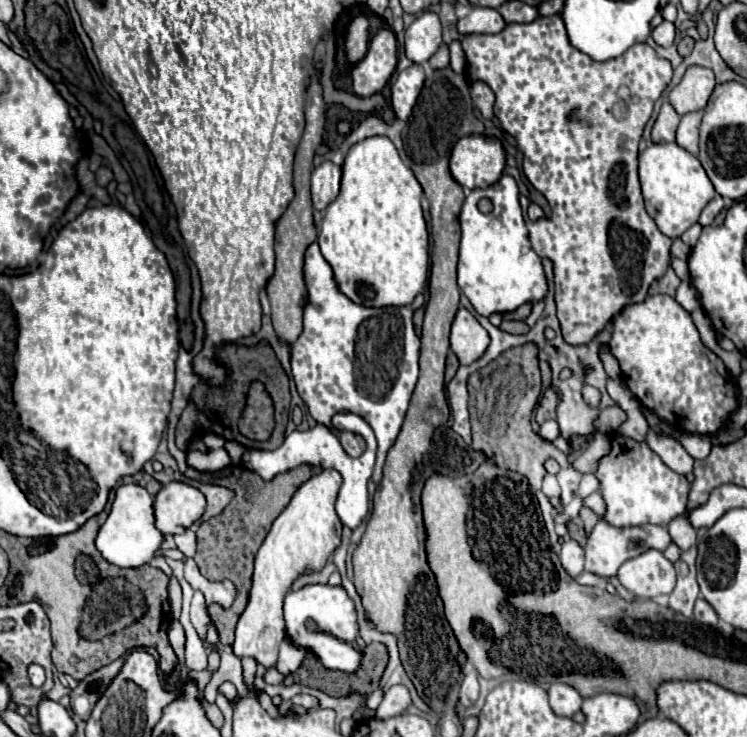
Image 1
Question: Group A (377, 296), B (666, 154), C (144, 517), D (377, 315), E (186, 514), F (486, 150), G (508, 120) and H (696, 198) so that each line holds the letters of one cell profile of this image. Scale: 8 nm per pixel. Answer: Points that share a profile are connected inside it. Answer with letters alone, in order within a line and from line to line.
A
B H
C
D
E
F
G

